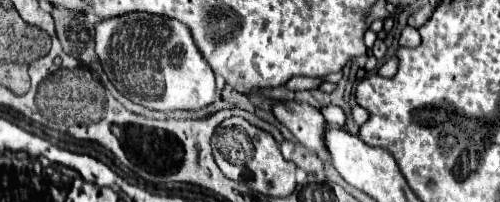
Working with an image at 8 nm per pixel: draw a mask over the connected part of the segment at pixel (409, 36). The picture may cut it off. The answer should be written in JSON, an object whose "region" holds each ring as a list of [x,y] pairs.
{"region":[[[406,26],[406,28],[402,30],[402,34],[400,34],[400,46],[410,46],[410,48],[414,48],[414,46],[418,46],[418,44],[420,44],[420,34],[418,34],[418,30],[412,28],[412,26]]]}

